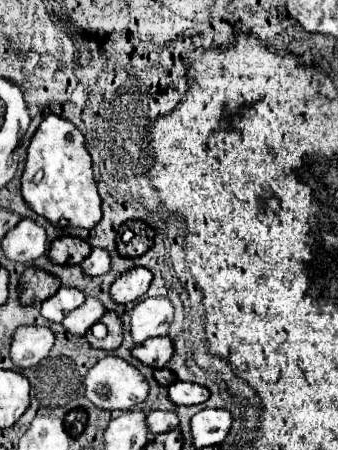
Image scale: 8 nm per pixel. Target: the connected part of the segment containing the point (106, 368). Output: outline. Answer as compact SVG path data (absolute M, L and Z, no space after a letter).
M112 354L98 360L98 364L90 368L84 380L84 386L86 386L86 396L104 410L126 410L144 402L148 396L148 382L144 374L124 358L112 356Z

